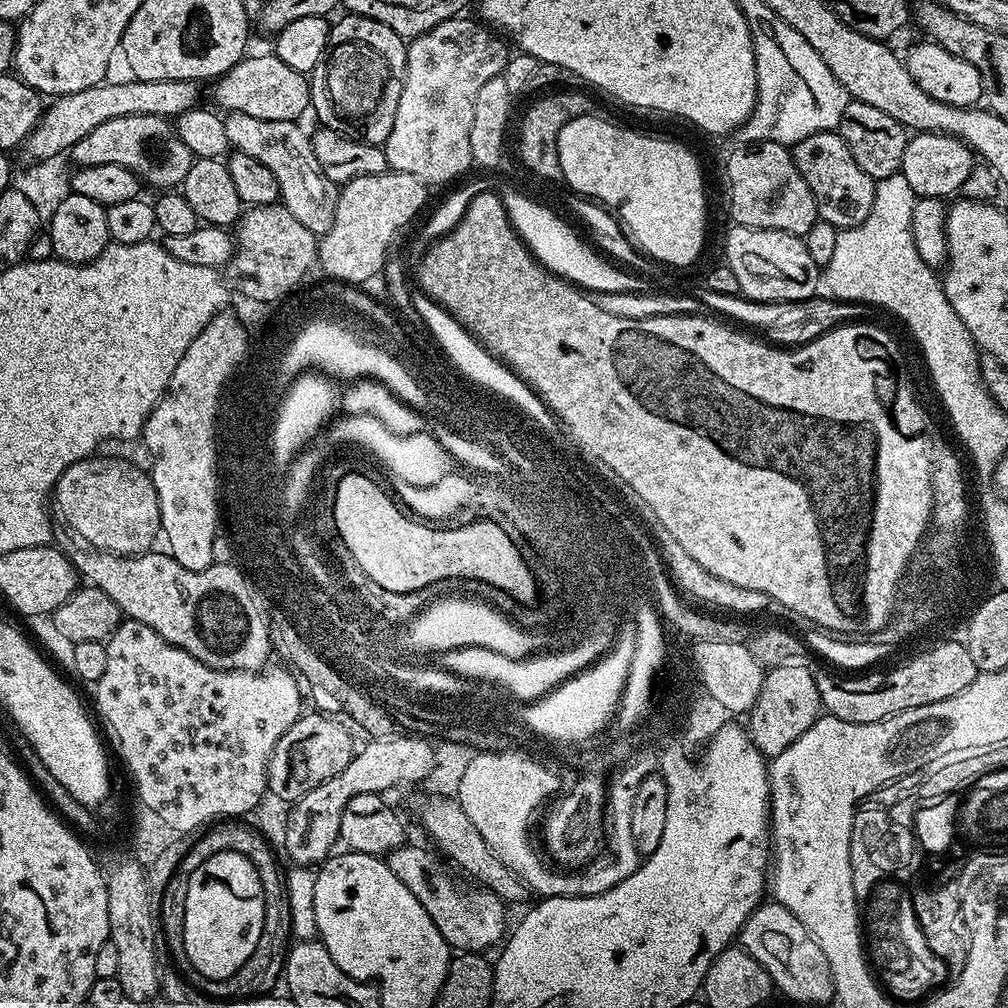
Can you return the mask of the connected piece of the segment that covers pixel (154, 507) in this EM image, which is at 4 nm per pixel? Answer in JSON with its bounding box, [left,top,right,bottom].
[54,454,161,556]

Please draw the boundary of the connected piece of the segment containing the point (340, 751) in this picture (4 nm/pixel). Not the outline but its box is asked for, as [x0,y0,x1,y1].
[268,712,354,804]

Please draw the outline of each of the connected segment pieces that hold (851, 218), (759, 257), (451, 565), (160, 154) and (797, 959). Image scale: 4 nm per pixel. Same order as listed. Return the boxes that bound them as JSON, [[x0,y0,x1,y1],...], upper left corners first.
[[790,131,876,230],[724,224,822,303],[334,470,532,598],[70,114,193,190],[738,902,836,1004]]

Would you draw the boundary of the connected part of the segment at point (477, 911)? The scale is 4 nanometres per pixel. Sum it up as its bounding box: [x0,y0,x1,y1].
[386,842,510,954]

